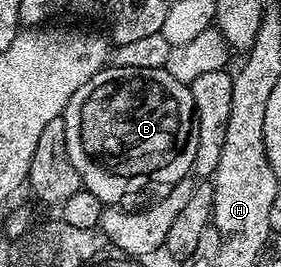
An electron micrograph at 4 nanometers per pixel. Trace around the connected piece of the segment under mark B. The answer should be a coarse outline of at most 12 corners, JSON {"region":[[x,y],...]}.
{"region":[[108,65],[61,118],[104,205],[192,174],[188,84]]}

